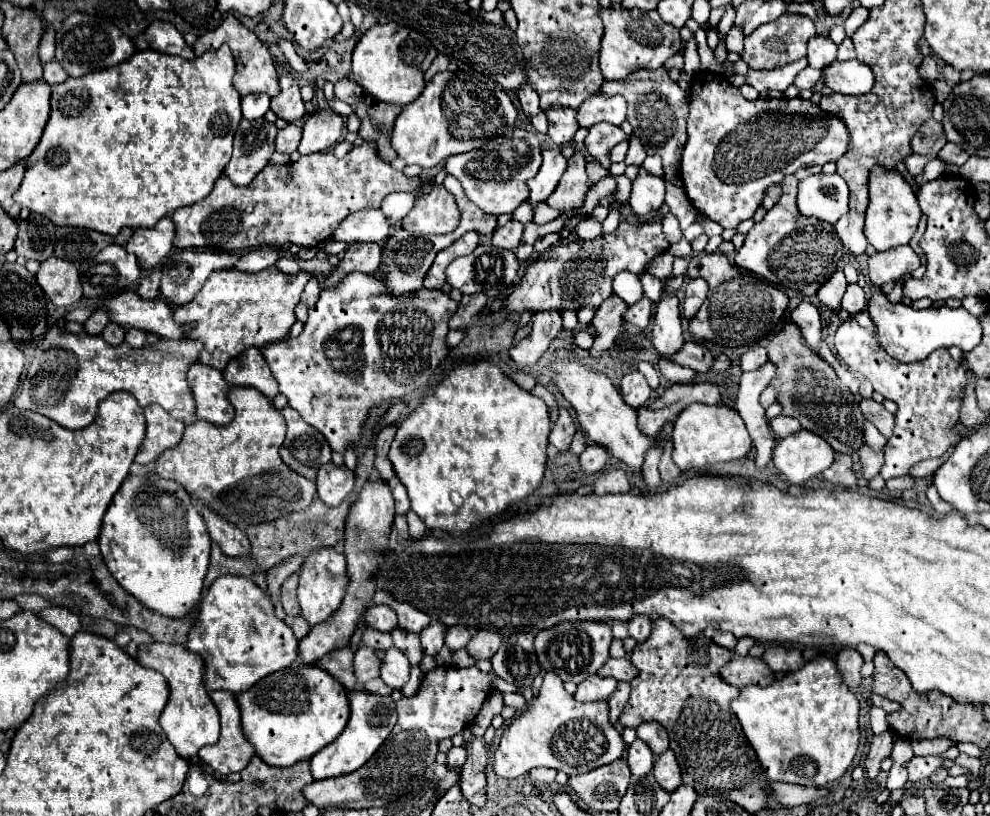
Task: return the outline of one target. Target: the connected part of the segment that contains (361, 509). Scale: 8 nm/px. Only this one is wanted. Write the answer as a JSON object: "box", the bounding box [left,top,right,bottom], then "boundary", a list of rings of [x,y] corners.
{"box":[299,481,395,665],"boundary":[[[367,481],[365,487],[359,491],[355,503],[349,507],[347,523],[345,523],[345,557],[347,557],[347,575],[351,579],[347,587],[347,595],[343,599],[343,605],[339,611],[331,615],[329,621],[315,625],[301,641],[299,641],[299,657],[303,659],[305,665],[315,665],[323,655],[343,649],[349,645],[349,639],[357,627],[359,615],[363,609],[371,605],[375,585],[371,581],[375,567],[379,567],[379,557],[383,557],[383,551],[389,545],[389,533],[393,525],[395,509],[393,509],[393,497],[391,497],[391,487],[385,481]]]}

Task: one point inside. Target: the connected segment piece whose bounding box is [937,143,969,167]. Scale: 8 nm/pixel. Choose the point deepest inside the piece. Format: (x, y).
(950, 153)

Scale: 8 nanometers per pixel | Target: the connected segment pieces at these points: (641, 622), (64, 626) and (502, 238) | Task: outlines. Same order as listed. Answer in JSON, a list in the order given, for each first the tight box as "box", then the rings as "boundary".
[{"box":[629,615,651,643],"boundary":[[[635,615],[633,621],[629,621],[629,635],[637,641],[637,643],[643,643],[649,633],[651,633],[651,619],[643,617],[643,615]]]},{"box":[41,607,83,637],"boundary":[[[53,607],[53,609],[43,609],[41,611],[41,617],[51,623],[53,627],[57,627],[63,635],[67,637],[73,637],[79,629],[83,629],[81,625],[81,619],[77,615],[73,615],[69,609],[63,609],[63,607]]]},{"box":[493,219,523,251],"boundary":[[[511,219],[507,225],[499,227],[495,233],[493,233],[493,245],[499,247],[499,249],[511,249],[515,251],[519,241],[521,241],[521,233],[523,233],[523,225],[515,219]]]}]

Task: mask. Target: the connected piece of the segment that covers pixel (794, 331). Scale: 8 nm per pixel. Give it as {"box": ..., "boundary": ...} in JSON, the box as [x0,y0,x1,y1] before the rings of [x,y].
{"box":[769,325,865,455],"boundary":[[[785,325],[783,331],[771,339],[769,361],[777,365],[777,375],[771,385],[779,391],[777,401],[783,405],[783,415],[799,419],[803,429],[823,437],[837,453],[851,455],[863,447],[865,417],[859,403],[845,387],[841,387],[835,371],[801,341],[797,325]]]}

